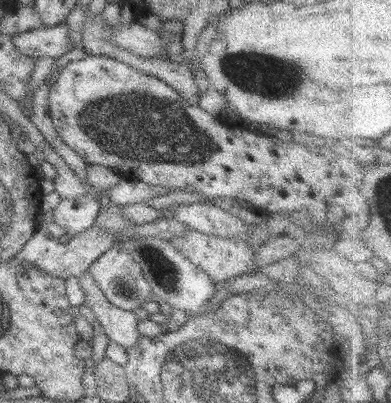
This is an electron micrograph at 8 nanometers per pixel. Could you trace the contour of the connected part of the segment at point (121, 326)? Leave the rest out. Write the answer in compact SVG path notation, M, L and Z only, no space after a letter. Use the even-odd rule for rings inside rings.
M86 272L82 274L79 277L79 284L80 293L85 295L82 306L91 309L109 341L125 348L134 347L141 338L136 330L137 315L112 305L102 295L101 289L95 284L94 279L90 278L90 274Z

